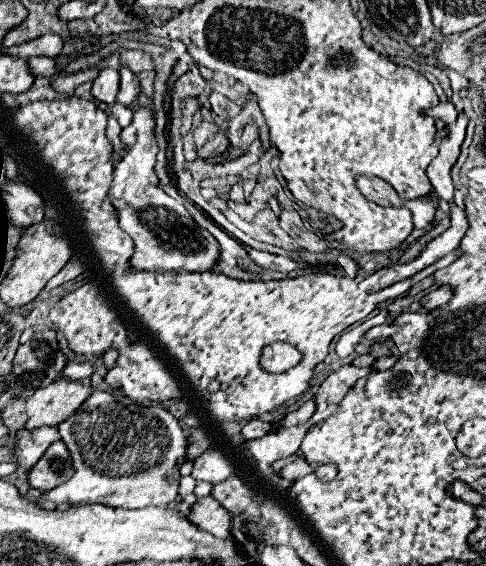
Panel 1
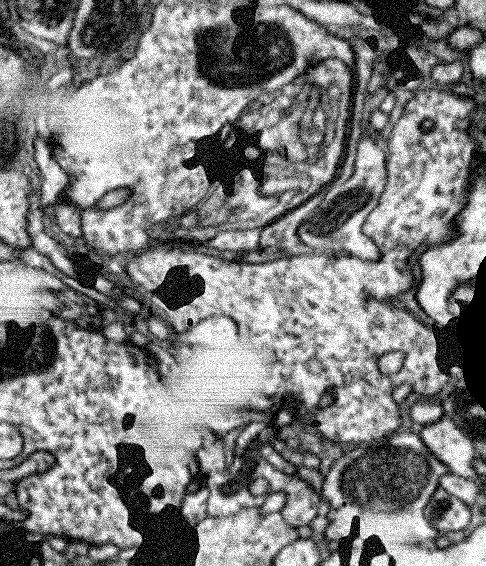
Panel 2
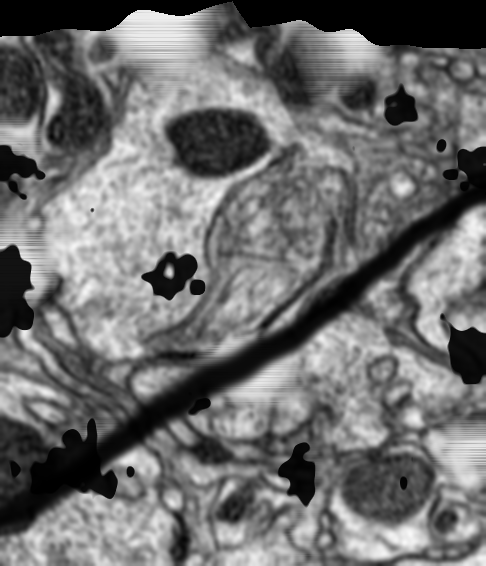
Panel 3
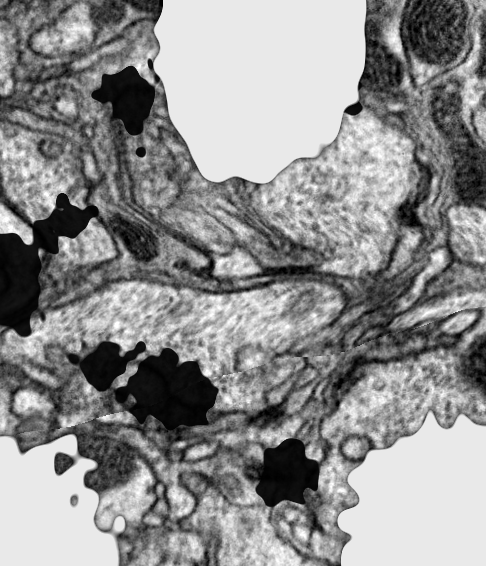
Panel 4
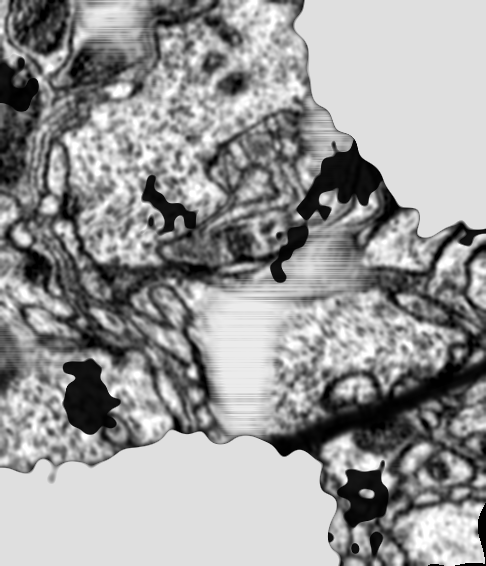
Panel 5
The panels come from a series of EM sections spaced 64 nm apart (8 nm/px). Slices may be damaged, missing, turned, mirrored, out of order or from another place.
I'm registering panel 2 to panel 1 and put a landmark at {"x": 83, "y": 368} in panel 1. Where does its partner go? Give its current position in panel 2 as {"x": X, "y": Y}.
{"x": 426, "y": 414}

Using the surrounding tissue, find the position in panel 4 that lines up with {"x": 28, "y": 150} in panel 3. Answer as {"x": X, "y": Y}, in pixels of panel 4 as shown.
{"x": 423, "y": 85}

